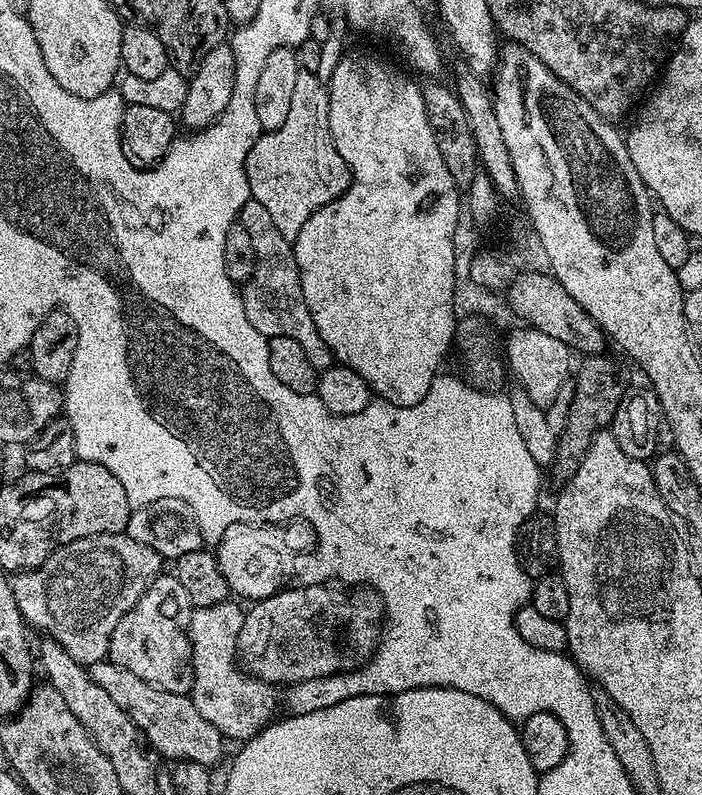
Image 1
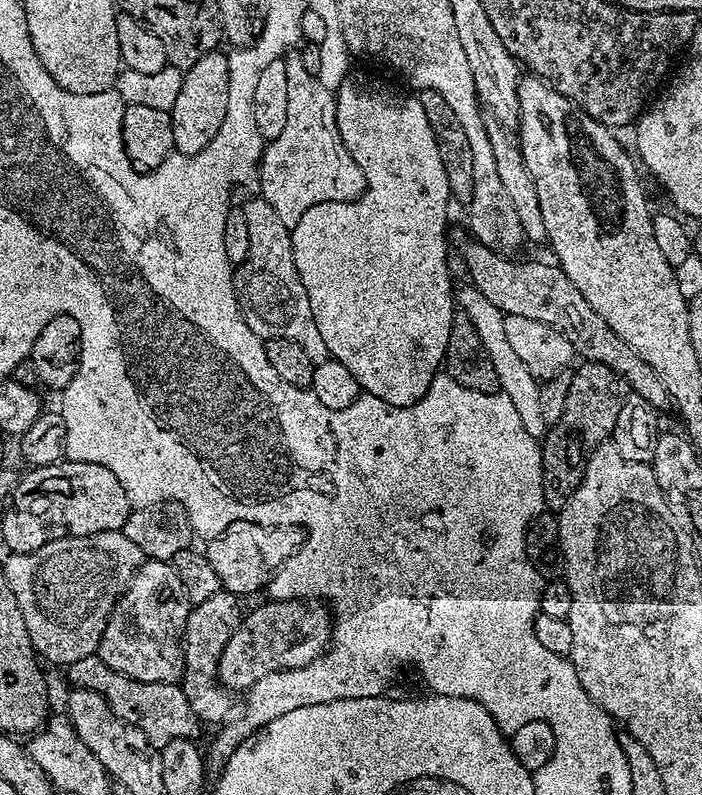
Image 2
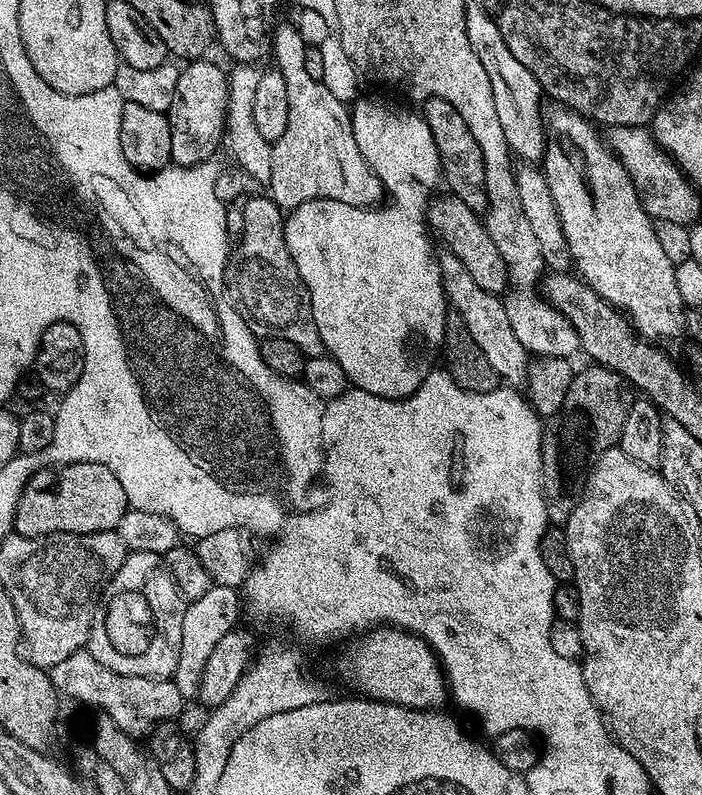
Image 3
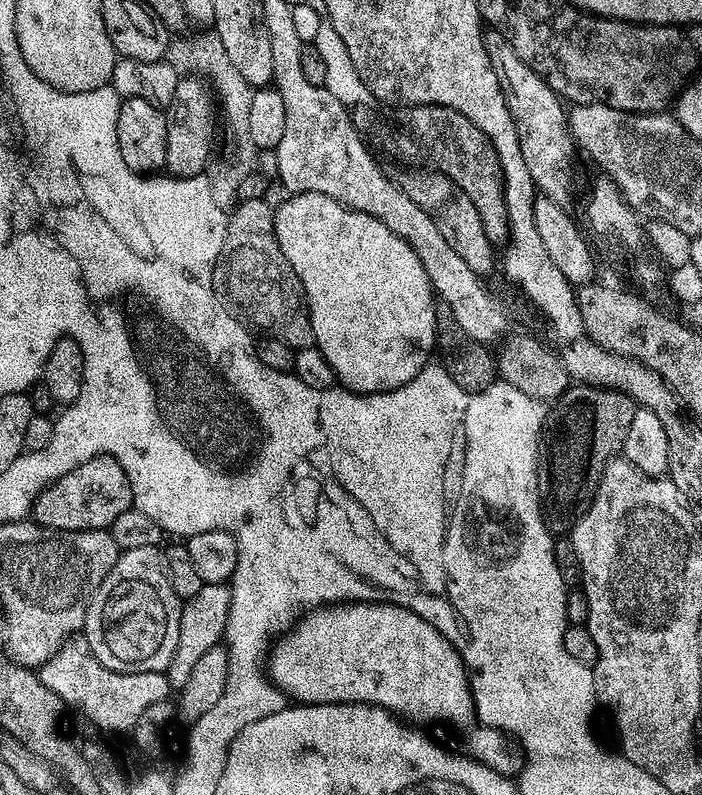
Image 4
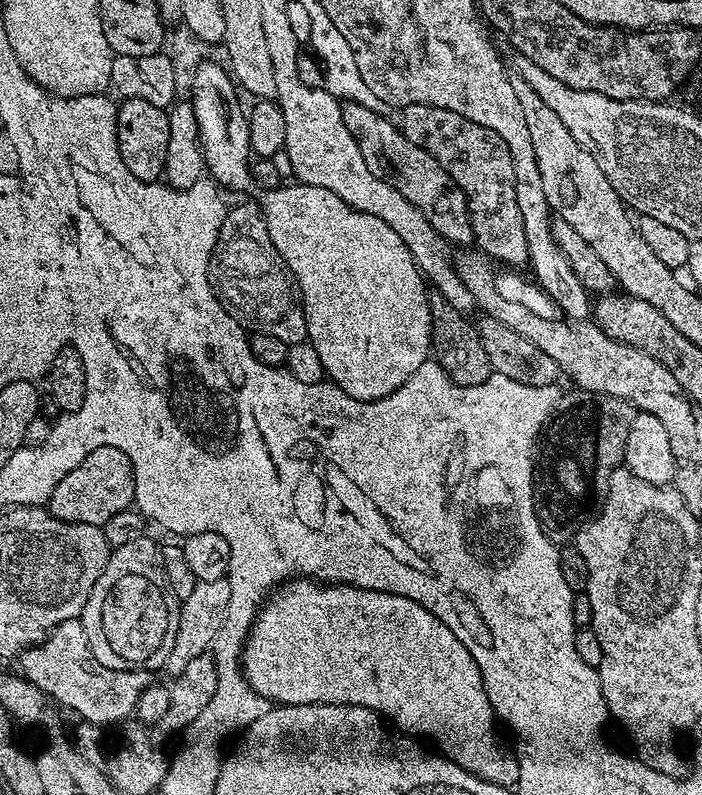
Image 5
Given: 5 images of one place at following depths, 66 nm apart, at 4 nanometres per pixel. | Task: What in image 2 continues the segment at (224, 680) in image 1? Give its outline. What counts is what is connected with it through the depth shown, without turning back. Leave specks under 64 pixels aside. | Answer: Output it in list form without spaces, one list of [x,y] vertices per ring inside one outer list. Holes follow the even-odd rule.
[[[221,590],[206,598],[206,602],[195,605],[189,611],[188,621],[184,627],[184,679],[182,687],[186,694],[186,702],[190,702],[190,710],[194,710],[197,721],[220,726],[233,715],[233,693],[223,687],[218,678],[218,666],[222,658],[222,650],[226,650],[226,642],[240,625],[242,611],[241,601],[233,592]]]

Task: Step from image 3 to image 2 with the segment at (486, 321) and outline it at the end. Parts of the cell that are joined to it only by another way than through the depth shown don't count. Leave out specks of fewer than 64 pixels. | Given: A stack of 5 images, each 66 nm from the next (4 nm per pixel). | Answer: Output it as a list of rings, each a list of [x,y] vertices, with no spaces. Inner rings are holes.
[[[471,286],[457,287],[454,300],[462,315],[470,318],[474,330],[478,330],[478,338],[482,338],[482,346],[486,346],[486,354],[490,354],[490,362],[494,362],[494,374],[498,374],[500,383],[499,391],[503,392],[506,398],[510,398],[510,402],[514,402],[514,410],[518,410],[518,418],[522,418],[522,426],[525,427],[526,434],[530,434],[538,442],[543,441],[550,425],[542,418],[540,397],[542,384],[534,374],[530,374],[530,370],[526,370],[522,358],[518,358],[518,354],[514,354],[514,350],[510,347],[510,342],[506,342],[504,313],[498,310],[498,306],[494,306],[494,302],[490,302],[490,298],[486,298],[486,294]]]

